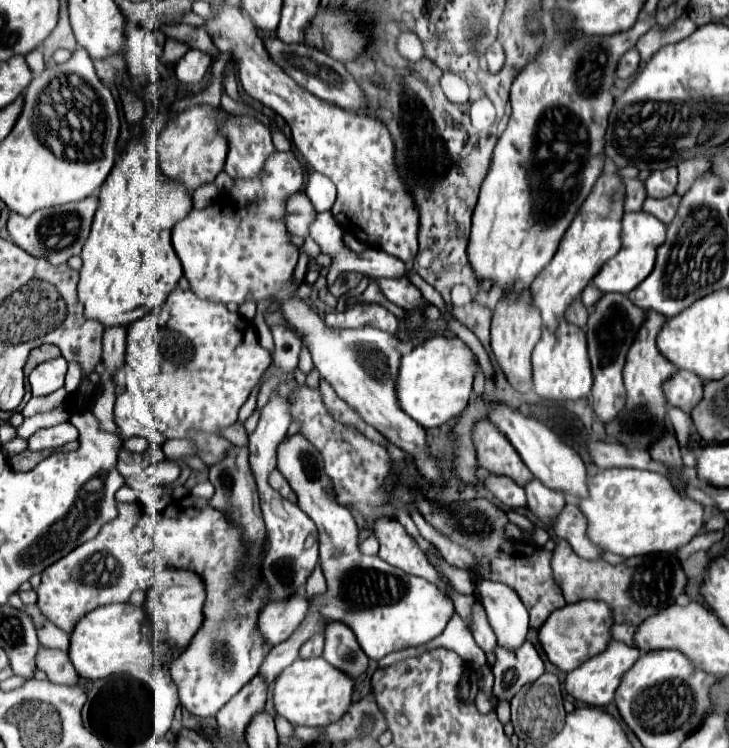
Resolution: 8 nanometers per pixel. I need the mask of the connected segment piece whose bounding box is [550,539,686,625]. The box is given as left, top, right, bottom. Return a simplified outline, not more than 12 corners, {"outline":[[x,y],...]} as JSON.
{"outline":[[552,551],[566,603],[604,601],[640,625],[676,603],[686,575],[672,553],[620,565]]}

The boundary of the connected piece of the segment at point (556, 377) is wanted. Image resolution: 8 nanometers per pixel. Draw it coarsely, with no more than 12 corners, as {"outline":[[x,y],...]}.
{"outline":[[562,319],[532,351],[534,389],[582,399],[592,389],[586,333]]}

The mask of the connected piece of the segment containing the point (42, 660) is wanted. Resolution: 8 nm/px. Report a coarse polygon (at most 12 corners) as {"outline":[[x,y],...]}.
{"outline":[[40,645],[36,665],[52,683],[76,685],[66,651]]}

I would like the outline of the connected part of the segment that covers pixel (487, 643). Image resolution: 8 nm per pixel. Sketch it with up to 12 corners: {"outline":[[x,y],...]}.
{"outline":[[474,603],[470,631],[484,653],[494,653],[496,635],[484,617],[480,603]]}

